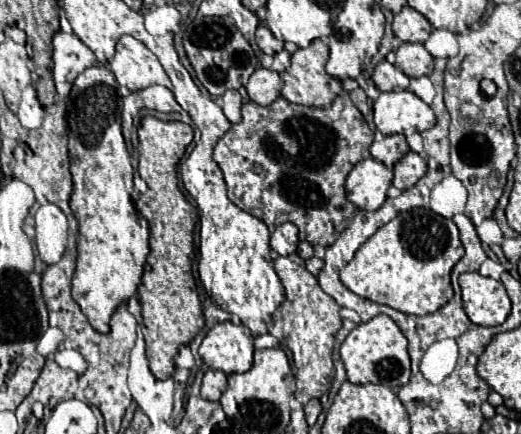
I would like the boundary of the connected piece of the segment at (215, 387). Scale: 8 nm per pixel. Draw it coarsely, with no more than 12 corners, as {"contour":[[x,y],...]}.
{"contour":[[207,371],[201,385],[201,397],[219,401],[227,389],[223,371]]}

